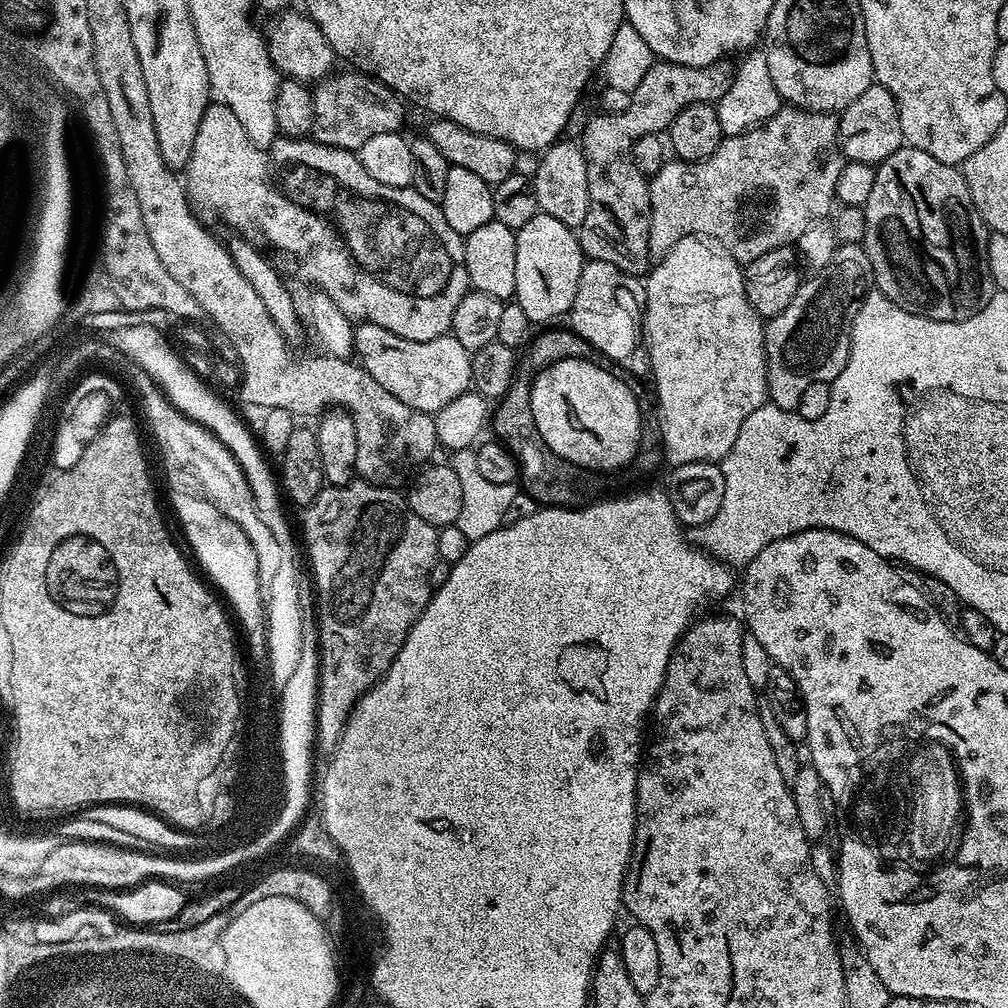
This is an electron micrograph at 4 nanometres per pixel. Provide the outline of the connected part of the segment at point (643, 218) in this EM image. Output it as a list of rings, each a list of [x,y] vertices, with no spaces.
[[[725,58],[714,62],[710,66],[682,66],[667,62],[653,63],[650,70],[638,82],[636,89],[632,91],[630,106],[626,106],[624,112],[618,114],[596,114],[596,117],[584,128],[584,140],[582,147],[586,158],[586,182],[590,186],[590,210],[586,214],[586,222],[578,239],[581,248],[589,257],[608,260],[610,266],[618,266],[618,270],[628,273],[630,276],[639,277],[647,273],[650,268],[648,257],[648,239],[650,238],[650,190],[649,181],[634,166],[632,161],[632,147],[638,138],[655,132],[663,133],[671,128],[674,118],[686,110],[691,104],[715,105],[730,90],[730,82],[734,75],[734,64],[731,59]]]

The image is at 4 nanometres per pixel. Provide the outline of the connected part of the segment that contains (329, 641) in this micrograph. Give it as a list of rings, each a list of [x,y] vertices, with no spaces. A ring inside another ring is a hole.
[[[353,482],[339,486],[325,486],[320,491],[313,504],[307,505],[304,516],[304,540],[308,543],[308,560],[312,563],[312,576],[316,579],[316,604],[320,607],[320,632],[319,641],[319,697],[316,706],[316,740],[325,750],[336,747],[340,740],[340,734],[352,707],[357,700],[376,683],[377,679],[384,675],[386,669],[392,665],[398,650],[404,645],[408,637],[408,631],[414,626],[414,622],[420,617],[424,607],[430,599],[430,587],[428,588],[428,575],[436,564],[436,555],[440,552],[440,544],[436,541],[437,529],[414,514],[408,506],[408,501],[403,495],[399,496],[391,487],[377,486],[365,482]]]

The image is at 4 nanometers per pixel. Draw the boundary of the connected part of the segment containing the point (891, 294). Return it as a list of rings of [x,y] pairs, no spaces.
[[[901,146],[897,152],[890,154],[890,158],[886,158],[881,164],[875,165],[875,172],[874,186],[871,187],[870,196],[863,204],[866,230],[864,231],[862,241],[864,253],[870,258],[875,291],[879,295],[890,298],[890,302],[902,306],[902,310],[906,310],[910,314],[925,316],[931,320],[954,322],[955,320],[965,320],[981,312],[986,306],[986,302],[990,302],[990,298],[998,289],[996,283],[992,280],[990,266],[988,265],[988,237],[990,229],[985,224],[984,219],[978,214],[978,210],[972,207],[970,190],[966,186],[966,178],[963,171],[955,164],[938,162],[938,158],[930,158],[930,154],[925,154],[922,150]]]

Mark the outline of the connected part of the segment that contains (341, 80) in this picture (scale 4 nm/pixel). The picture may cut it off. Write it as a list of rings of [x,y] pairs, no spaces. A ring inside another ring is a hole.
[[[347,70],[348,72],[333,71],[315,85],[312,94],[312,105],[314,106],[314,122],[312,123],[311,139],[318,144],[344,148],[347,152],[359,150],[368,138],[376,134],[401,131],[404,124],[404,108],[406,104],[401,97],[397,96],[391,88],[379,80],[359,71]]]

